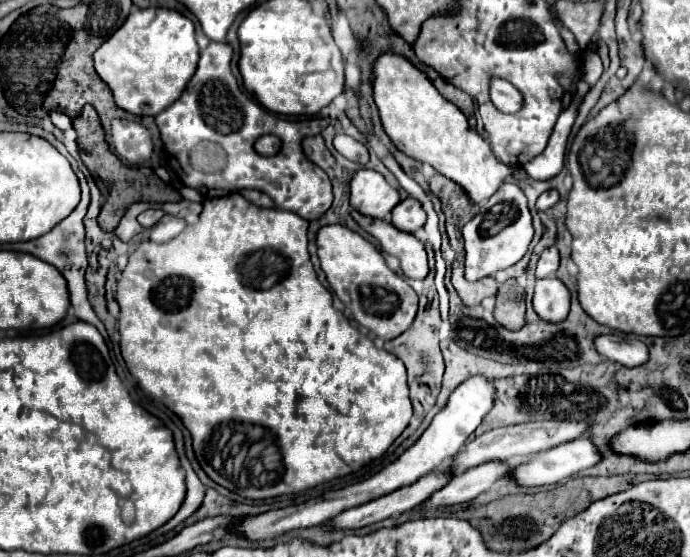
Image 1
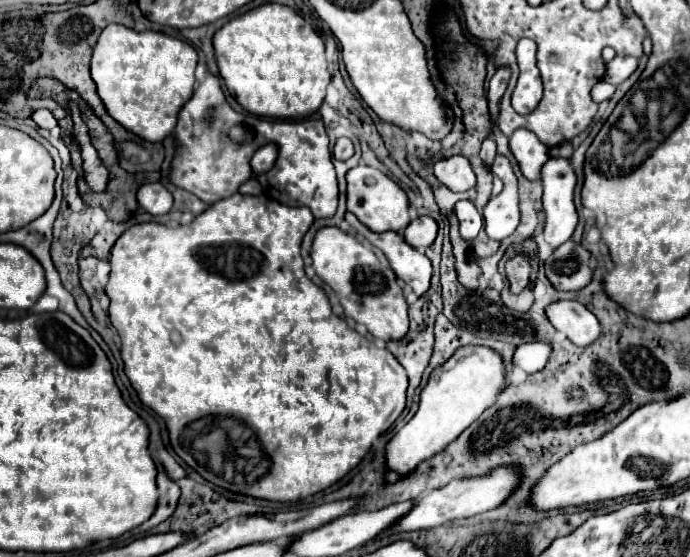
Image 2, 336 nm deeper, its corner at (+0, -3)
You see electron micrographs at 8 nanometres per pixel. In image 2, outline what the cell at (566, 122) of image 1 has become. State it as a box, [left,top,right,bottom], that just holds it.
[591,81,615,103]

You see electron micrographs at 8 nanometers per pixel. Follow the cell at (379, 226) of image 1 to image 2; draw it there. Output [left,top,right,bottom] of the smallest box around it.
[345,213,431,295]

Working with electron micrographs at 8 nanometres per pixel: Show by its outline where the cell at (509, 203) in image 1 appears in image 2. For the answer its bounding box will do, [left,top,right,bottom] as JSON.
[483,155,521,241]

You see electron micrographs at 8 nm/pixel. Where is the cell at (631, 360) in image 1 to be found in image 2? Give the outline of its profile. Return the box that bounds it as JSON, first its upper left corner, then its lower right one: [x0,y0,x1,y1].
[547,301,601,347]

